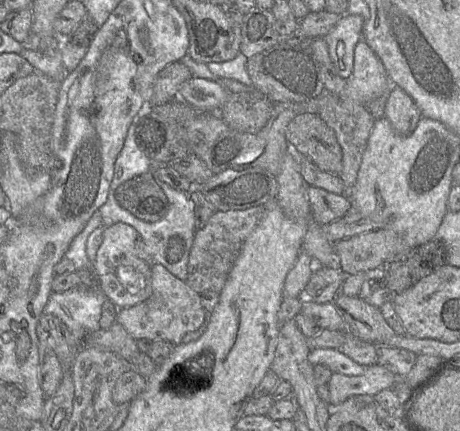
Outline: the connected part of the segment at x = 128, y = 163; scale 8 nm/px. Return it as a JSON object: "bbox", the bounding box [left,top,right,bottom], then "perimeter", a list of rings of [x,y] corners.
{"bbox":[109,124,151,191],"perimeter":[[[130,124],[123,147],[114,164],[113,179],[109,191],[114,191],[123,182],[151,171],[151,160],[138,147],[135,138],[136,125]]]}

